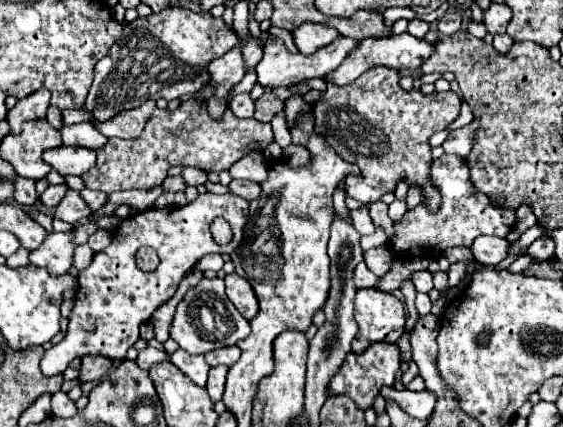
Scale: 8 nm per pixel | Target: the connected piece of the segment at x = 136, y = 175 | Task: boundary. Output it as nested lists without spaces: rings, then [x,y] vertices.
[[[188,100],[182,102],[174,112],[156,108],[136,140],[112,138],[102,150],[96,150],[96,166],[82,178],[86,188],[102,190],[106,194],[132,188],[148,190],[160,186],[172,166],[194,166],[216,174],[220,170],[228,170],[234,162],[250,152],[248,144],[254,140],[260,140],[260,150],[274,142],[270,124],[262,124],[254,118],[240,120],[232,114],[232,110],[226,110],[222,120],[212,120],[204,100]]]

